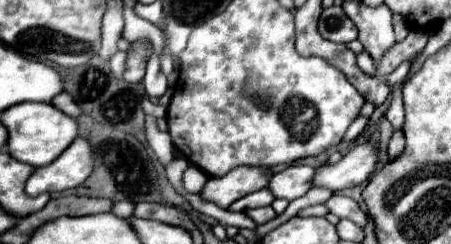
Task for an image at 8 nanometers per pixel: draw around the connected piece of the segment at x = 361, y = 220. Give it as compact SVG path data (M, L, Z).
M331 195L327 201L325 201L325 207L329 209L329 213L337 215L337 217L345 217L345 219L351 219L359 225L365 225L367 223L367 217L365 213L361 211L359 203L347 195Z

